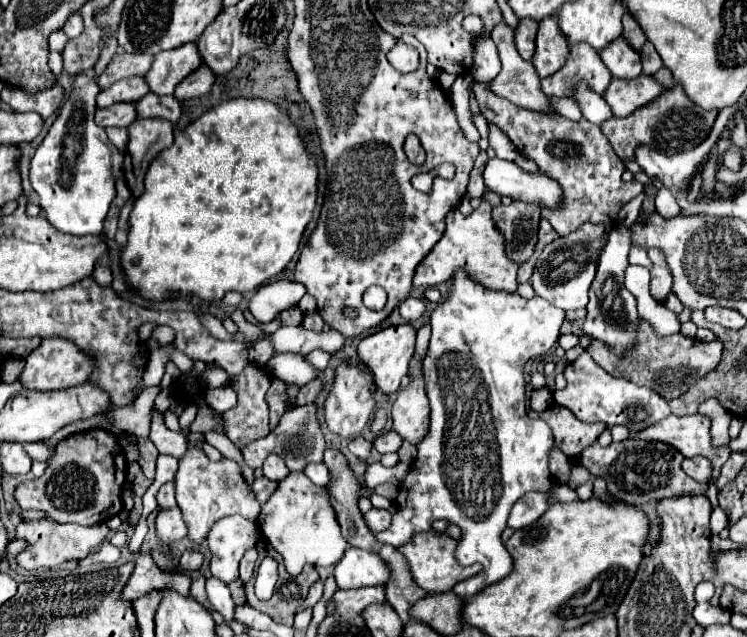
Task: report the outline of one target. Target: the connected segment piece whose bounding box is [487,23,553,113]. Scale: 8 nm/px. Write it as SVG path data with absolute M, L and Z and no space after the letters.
M499 23L493 33L491 33L491 39L495 41L497 49L499 49L499 55L501 55L501 63L503 63L503 69L501 73L489 81L487 85L491 85L491 91L497 95L497 97L503 97L503 99L509 99L511 103L519 105L519 107L525 107L525 109L535 109L535 111L545 111L545 113L553 113L549 109L549 103L547 103L547 95L541 93L539 89L539 75L535 71L535 67L529 63L529 61L523 61L523 57L519 57L517 49L515 49L515 43L513 43L513 31L509 25L505 23Z

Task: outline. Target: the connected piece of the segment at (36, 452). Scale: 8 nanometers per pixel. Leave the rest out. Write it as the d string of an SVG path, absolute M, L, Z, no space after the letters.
M45 441L25 443L25 451L31 455L33 461L47 461L47 459L53 457L53 453L55 453L55 449L51 449Z

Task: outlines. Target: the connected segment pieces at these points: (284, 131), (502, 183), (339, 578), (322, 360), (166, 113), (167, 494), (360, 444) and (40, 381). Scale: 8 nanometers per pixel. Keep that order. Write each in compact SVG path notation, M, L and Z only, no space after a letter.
M235 97L235 99L223 101L221 105L209 109L199 119L189 123L183 131L179 131L175 135L173 145L165 149L163 155L149 165L149 171L145 175L145 191L135 201L135 207L129 217L129 241L123 251L123 269L127 273L129 285L137 289L145 299L151 299L151 301L163 301L167 297L173 297L173 293L197 295L205 301L211 301L211 299L221 299L227 291L245 293L245 291L251 291L263 285L267 279L283 271L287 263L293 259L293 255L297 253L303 231L313 219L313 211L317 205L317 183L319 183L317 161L307 151L307 145L303 137L299 135L299 129L293 125L287 113L281 113L281 109L275 103L263 101L263 99L247 99L247 97L237 99Z
M495 157L487 161L483 177L485 187L499 195L507 195L511 199L533 205L537 203L541 209L559 209L559 205L563 205L561 185L539 169L529 173L511 161Z
M349 547L335 565L335 581L339 589L359 589L367 585L385 585L391 569L377 553Z
M313 351L307 355L307 363L315 365L319 371L323 371L327 365L329 365L329 353L323 353L323 351Z
M147 93L137 101L137 113L139 117L161 117L171 123L175 123L181 115L181 103L173 95L155 95Z
M169 481L169 483L161 486L157 493L157 503L159 503L161 509L165 509L165 507L175 507L175 505L177 505L177 503L175 503L175 483L173 483L173 481Z
M355 437L355 439L349 441L349 451L351 451L355 457L359 457L359 459L367 459L369 453L371 453L371 447L373 447L373 445L371 445L367 439L363 439L363 437Z
M49 337L43 339L39 347L33 349L25 357L25 369L19 375L25 387L37 389L37 391L51 391L51 389L67 389L85 383L91 377L91 353L83 353L79 345L73 341L67 341L65 337Z

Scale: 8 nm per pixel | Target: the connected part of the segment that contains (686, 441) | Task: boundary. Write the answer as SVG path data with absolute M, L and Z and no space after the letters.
M699 413L685 415L685 417L669 415L667 419L639 431L637 437L647 441L669 443L685 457L693 457L693 455L707 457L713 463L713 479L717 479L719 469L731 455L731 449L729 445L713 447L709 429L711 429L709 417L699 417Z

